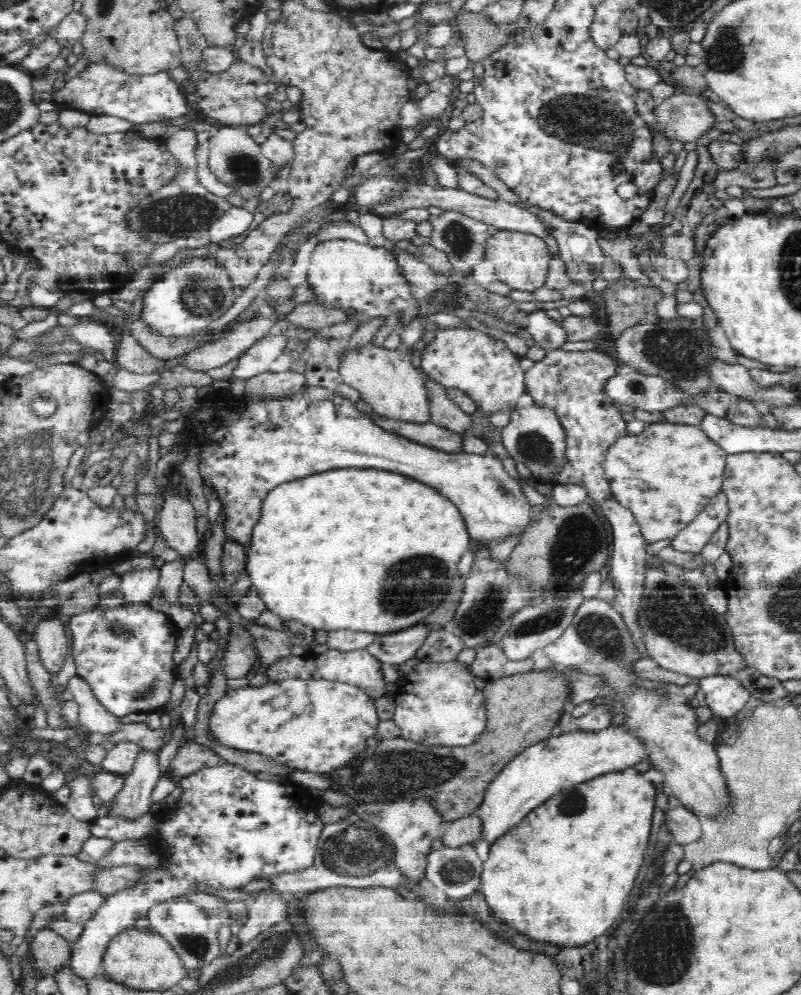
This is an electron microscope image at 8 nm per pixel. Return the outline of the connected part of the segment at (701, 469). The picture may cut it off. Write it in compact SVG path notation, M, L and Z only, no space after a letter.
M659 422L646 425L640 434L618 439L605 454L602 466L610 484L613 498L632 511L648 543L676 536L710 499L722 491L728 453L716 444L699 426Z

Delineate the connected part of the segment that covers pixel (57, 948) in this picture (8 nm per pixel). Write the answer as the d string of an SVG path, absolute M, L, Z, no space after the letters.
M51 923L36 934L28 938L36 970L41 976L53 975L57 967L71 960L72 945L51 927Z

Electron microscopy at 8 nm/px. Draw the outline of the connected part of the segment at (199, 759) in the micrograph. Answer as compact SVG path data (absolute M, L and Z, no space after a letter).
M191 741L180 746L176 756L172 758L172 762L168 763L166 772L172 776L183 777L198 769L216 766L222 762L214 752Z

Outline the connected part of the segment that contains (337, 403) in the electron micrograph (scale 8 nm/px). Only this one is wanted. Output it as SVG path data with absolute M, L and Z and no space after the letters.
M306 384L285 396L270 398L245 392L234 396L229 388L220 388L208 394L204 400L197 400L193 411L177 423L177 435L181 437L181 446L186 449L184 438L192 436L200 440L198 471L204 479L204 487L216 492L224 512L224 533L227 540L236 543L249 554L253 539L253 530L260 520L263 502L274 488L288 484L306 476L338 470L338 468L378 468L400 472L410 478L416 478L424 484L430 484L446 498L458 505L472 540L479 543L494 543L512 532L519 533L531 520L531 505L526 500L519 482L510 477L502 466L501 460L492 454L479 455L470 453L450 453L432 448L430 445L410 440L397 432L382 428L375 421L376 415L366 414L356 407L356 402L338 394L335 390Z

